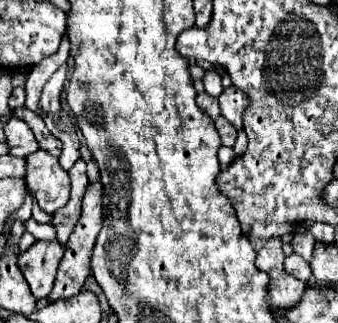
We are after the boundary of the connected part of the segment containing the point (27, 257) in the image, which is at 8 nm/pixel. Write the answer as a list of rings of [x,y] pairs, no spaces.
[[[39,240],[29,250],[19,254],[17,266],[23,272],[25,280],[29,282],[35,298],[45,298],[51,292],[63,252],[65,248],[57,240],[53,242]]]

